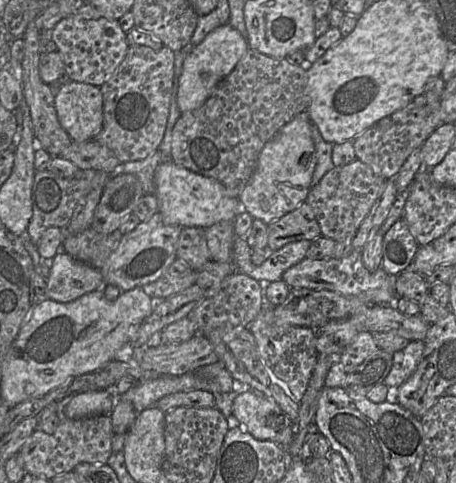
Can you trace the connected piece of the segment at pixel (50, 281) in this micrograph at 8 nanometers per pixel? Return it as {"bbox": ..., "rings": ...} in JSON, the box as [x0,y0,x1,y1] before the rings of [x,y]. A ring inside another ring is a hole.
{"bbox":[46,251,104,303],"rings":[[[59,251],[46,280],[46,297],[67,303],[91,291],[103,290],[104,285],[100,270]]]}

